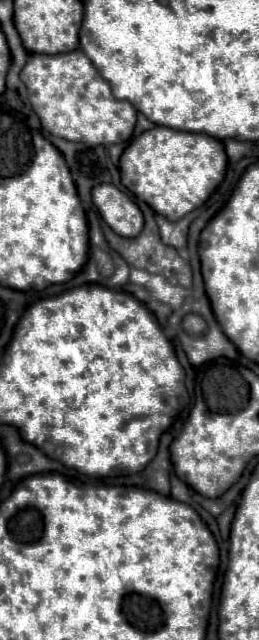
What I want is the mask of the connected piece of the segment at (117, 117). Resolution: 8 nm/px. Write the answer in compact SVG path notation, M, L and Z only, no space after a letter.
M81 49L59 55L31 55L21 71L21 81L27 85L33 111L41 119L43 129L51 135L67 141L81 141L91 147L125 143L133 137L137 111L131 103L113 97L109 83Z

